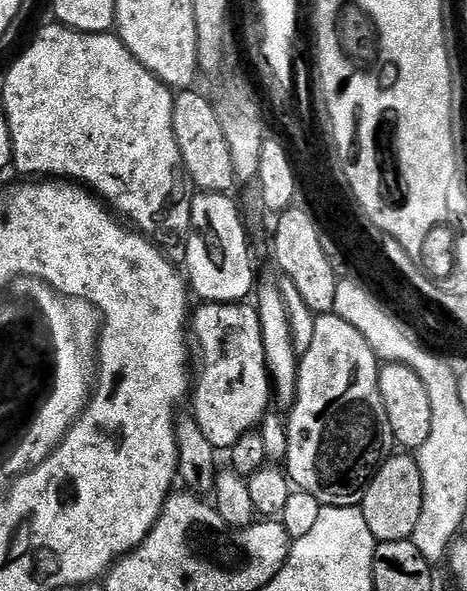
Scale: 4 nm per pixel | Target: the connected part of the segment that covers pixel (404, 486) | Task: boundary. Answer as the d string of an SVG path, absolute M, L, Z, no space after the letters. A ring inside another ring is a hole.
M389 455L377 470L358 505L366 518L366 526L370 526L370 534L381 544L413 539L418 530L418 518L422 518L422 470L415 455L396 455Z

